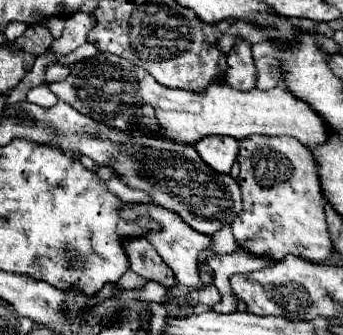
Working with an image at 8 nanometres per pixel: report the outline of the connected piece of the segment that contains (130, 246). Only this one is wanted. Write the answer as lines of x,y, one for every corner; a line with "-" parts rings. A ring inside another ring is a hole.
129,237
123,241
125,255
129,259
129,269
145,279
155,279
167,287
175,287
177,281
169,271
167,263
159,257
155,247
145,237

